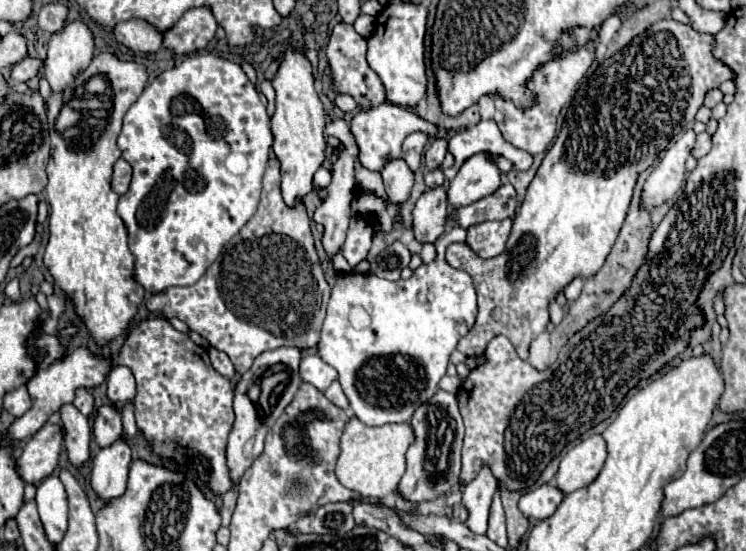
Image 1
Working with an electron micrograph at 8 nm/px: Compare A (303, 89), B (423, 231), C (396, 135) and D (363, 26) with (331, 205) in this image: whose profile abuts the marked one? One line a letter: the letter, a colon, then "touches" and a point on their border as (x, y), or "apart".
A: touches (324, 128)
B: apart
C: touches (355, 141)
D: apart

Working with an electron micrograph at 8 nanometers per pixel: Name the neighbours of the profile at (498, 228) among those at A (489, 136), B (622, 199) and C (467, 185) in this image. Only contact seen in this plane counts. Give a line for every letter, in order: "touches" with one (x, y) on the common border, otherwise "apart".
A: apart
B: touches (496, 255)
C: apart

